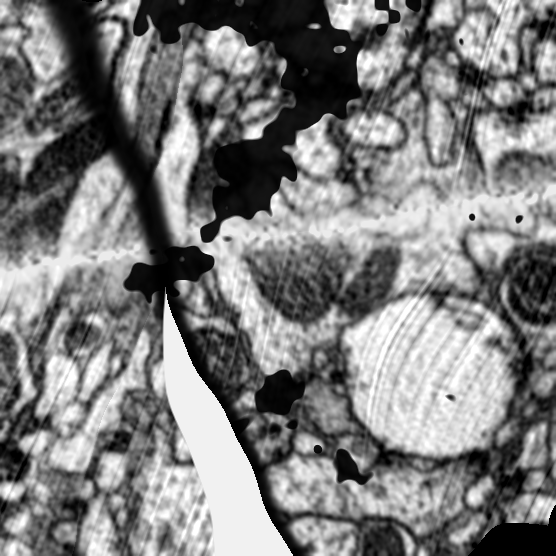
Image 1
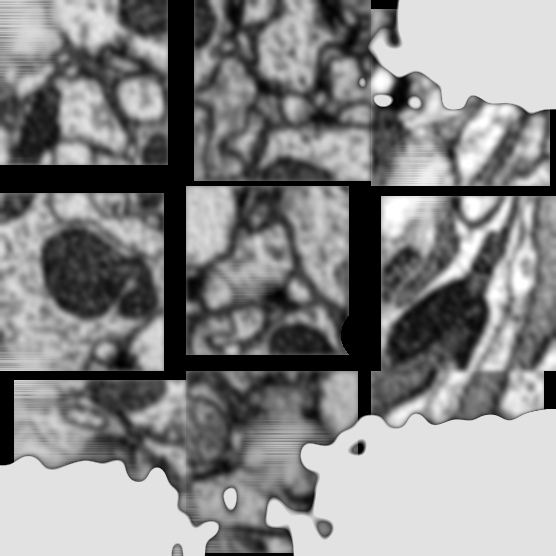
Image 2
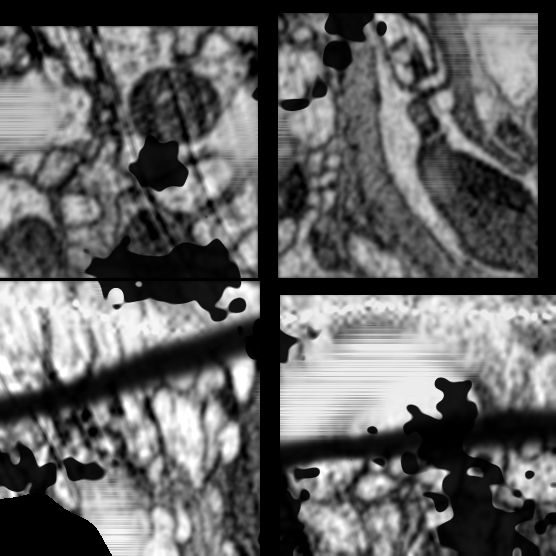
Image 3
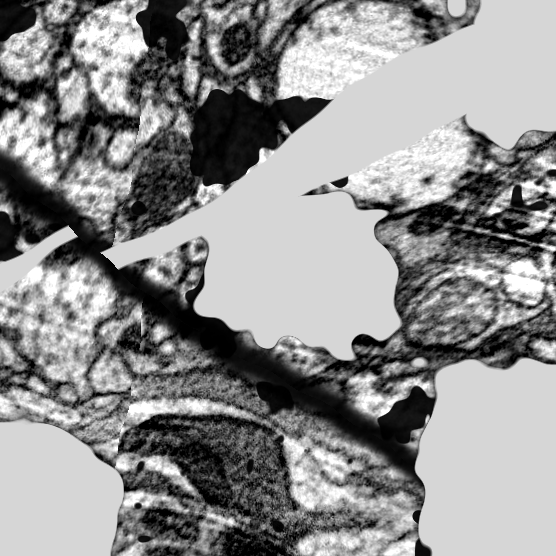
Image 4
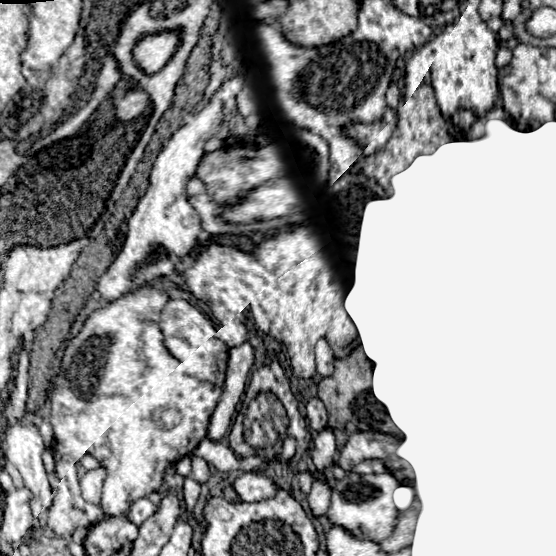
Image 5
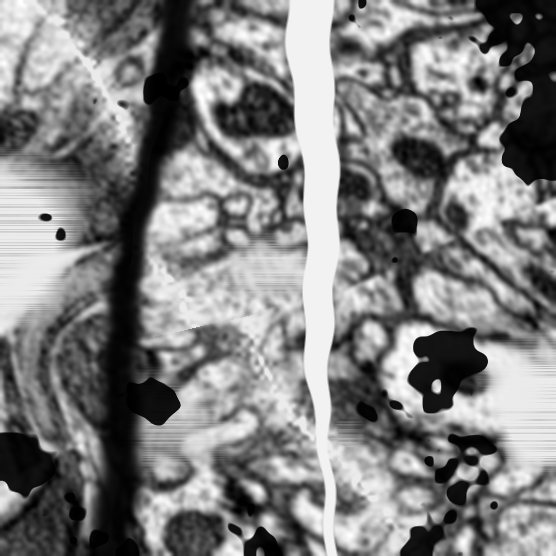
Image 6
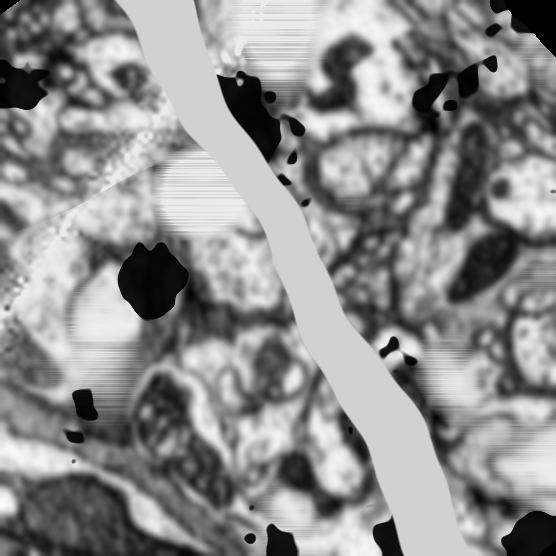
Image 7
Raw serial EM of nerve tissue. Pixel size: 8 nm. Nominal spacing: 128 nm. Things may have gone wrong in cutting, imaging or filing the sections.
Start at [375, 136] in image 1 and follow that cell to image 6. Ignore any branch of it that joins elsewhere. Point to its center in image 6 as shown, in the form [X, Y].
[257, 121]

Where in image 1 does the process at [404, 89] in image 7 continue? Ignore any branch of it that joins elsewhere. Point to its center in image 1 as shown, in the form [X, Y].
[432, 383]

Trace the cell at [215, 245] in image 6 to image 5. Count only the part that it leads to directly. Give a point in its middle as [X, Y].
[235, 170]

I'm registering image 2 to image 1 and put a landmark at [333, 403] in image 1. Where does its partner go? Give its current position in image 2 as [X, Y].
[299, 407]

